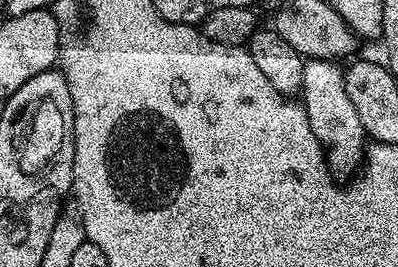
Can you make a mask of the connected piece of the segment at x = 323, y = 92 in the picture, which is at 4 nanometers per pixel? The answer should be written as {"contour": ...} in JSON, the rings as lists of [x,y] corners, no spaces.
{"contour":[[[306,60],[303,67],[302,87],[299,100],[307,123],[311,123],[311,132],[321,144],[329,172],[334,178],[349,179],[360,170],[367,148],[367,134],[363,123],[359,123],[359,115],[347,96],[345,86],[345,69],[336,60],[314,61]]]}

